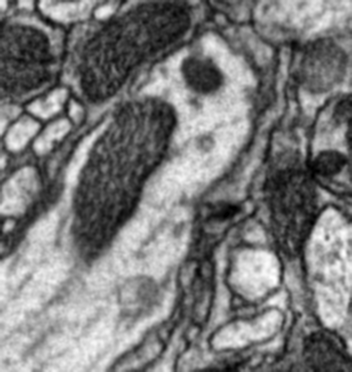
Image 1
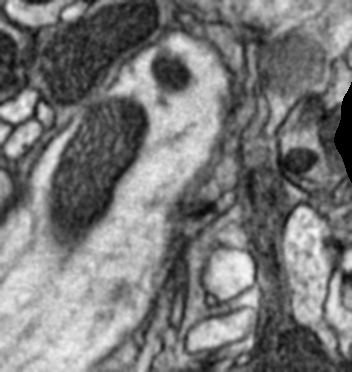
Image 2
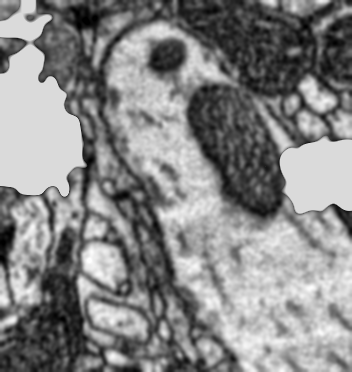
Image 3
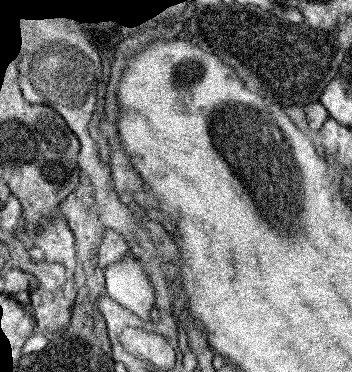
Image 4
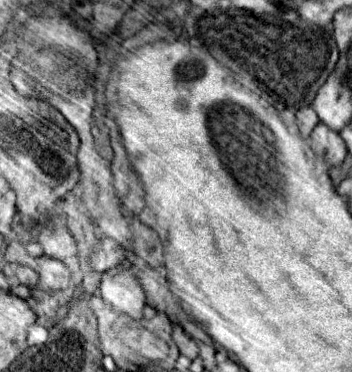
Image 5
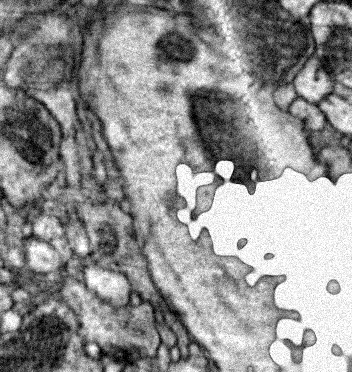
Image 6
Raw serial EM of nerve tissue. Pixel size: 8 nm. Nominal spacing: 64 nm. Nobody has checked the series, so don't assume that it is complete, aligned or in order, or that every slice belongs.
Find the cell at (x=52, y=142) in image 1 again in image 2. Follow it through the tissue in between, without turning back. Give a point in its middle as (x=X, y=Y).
(x=22, y=137)

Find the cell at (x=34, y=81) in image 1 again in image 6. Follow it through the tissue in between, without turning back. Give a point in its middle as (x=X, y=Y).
(x=342, y=42)

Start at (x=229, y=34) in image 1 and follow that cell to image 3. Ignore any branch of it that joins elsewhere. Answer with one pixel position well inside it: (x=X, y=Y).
(x=110, y=27)

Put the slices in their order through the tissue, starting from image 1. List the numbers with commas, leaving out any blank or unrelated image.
1, 2, 3, 4, 5, 6

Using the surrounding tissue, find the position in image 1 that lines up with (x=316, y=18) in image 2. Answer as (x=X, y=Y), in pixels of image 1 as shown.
(x=348, y=21)

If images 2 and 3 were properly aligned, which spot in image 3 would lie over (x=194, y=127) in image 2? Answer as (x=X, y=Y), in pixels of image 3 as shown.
(x=142, y=116)

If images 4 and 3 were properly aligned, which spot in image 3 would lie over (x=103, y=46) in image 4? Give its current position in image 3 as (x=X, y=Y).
(x=85, y=23)

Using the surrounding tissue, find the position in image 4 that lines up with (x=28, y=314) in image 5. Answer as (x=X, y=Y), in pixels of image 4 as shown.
(x=26, y=320)

